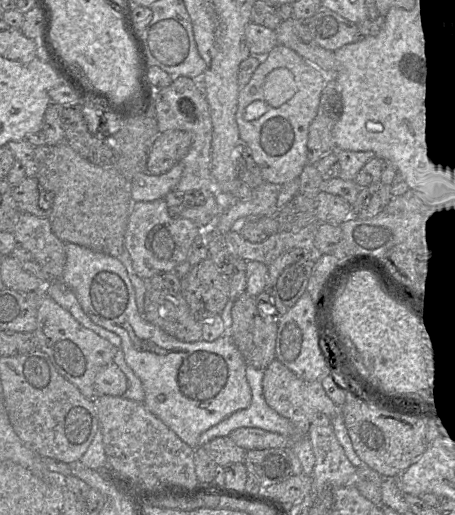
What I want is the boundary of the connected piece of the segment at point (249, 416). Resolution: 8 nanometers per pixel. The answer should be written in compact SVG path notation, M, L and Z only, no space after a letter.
M251 365L246 367L252 399L249 407L238 410L204 431L199 437L199 446L217 437L229 436L234 430L243 427L261 428L282 435L293 434L293 423L272 409L265 401L262 389L264 370Z

